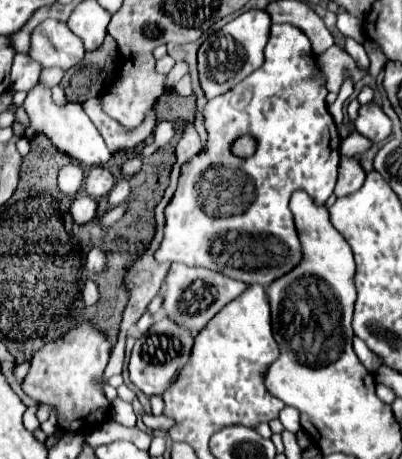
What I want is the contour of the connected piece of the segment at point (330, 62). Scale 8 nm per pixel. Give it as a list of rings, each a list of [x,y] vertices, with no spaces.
[[[333,45],[331,49],[327,49],[327,53],[317,57],[317,69],[321,75],[325,75],[327,91],[333,91],[333,93],[339,91],[345,67],[351,71],[351,77],[355,77],[353,81],[361,81],[365,75],[369,75],[369,71],[355,65],[355,61],[347,53],[343,53],[337,45]]]

